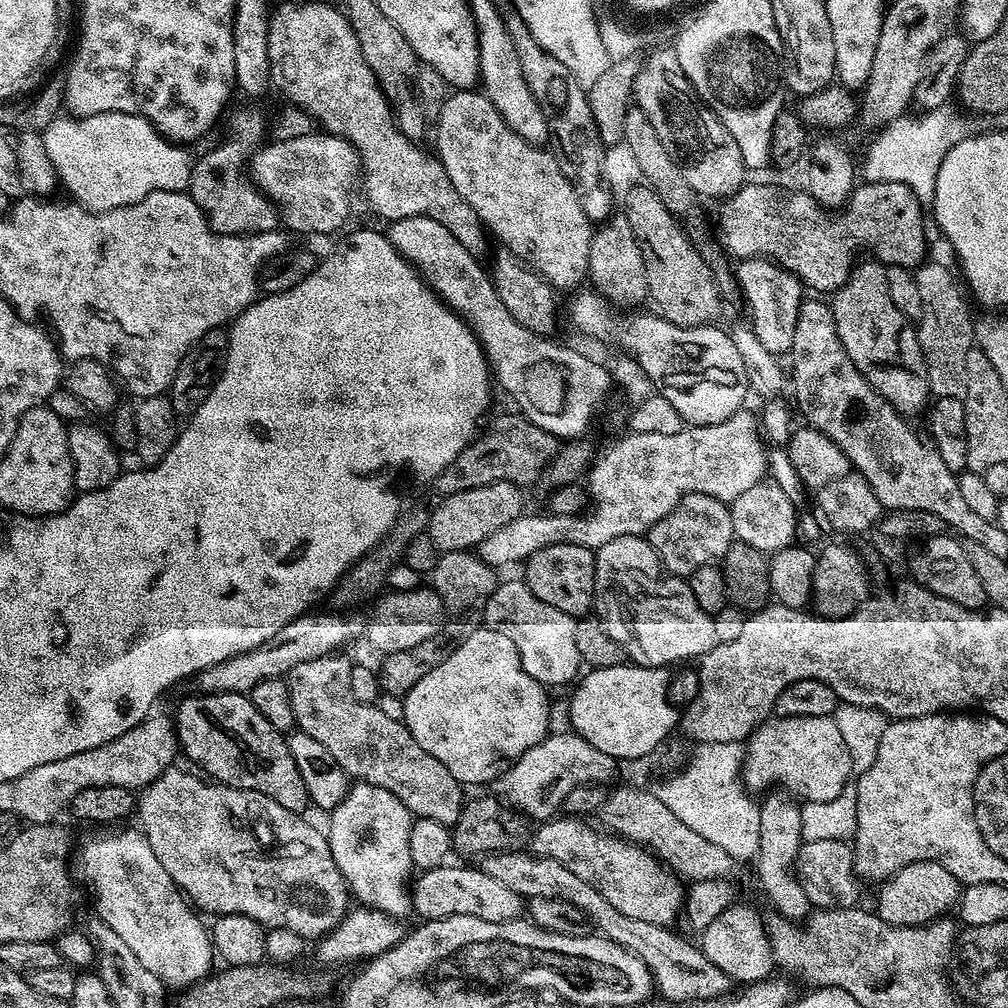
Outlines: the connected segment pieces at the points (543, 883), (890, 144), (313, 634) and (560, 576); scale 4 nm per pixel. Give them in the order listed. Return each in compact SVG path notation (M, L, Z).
M528 850L498 852L483 857L478 867L481 872L490 874L502 886L514 890L514 894L525 898L558 898L568 902L579 910L583 919L592 923L599 935L605 936L610 942L616 942L626 950L633 952L647 966L657 993L661 992L672 1004L687 1006L691 1000L709 1000L726 996L730 991L730 981L718 966L714 966L704 951L695 943L682 940L669 927L654 922L638 922L638 918L626 918L590 882L582 882L574 870L566 870L560 862L554 862L545 856L534 856Z
M952 106L933 108L923 113L921 120L901 118L892 120L875 133L872 145L864 156L862 176L869 184L878 182L902 182L920 199L921 205L931 205L934 198L934 182L942 158L966 136L964 120Z
M312 610L303 616L294 618L294 622L290 622L286 626L282 626L282 630L278 630L278 634L274 634L272 640L267 640L262 646L258 646L249 652L238 654L234 658L230 658L226 662L218 662L218 666L210 666L206 670L199 672L194 677L194 684L197 684L201 693L206 692L243 692L251 693L252 688L263 680L278 680L287 677L290 670L294 670L294 666L298 666L298 662L314 662L314 658L322 658L339 653L346 644L351 640L356 640L365 635L366 620L360 612L356 610L327 610L328 612L316 612L320 610Z
M577 544L546 546L528 557L523 568L524 583L538 599L546 602L546 606L554 606L554 610L562 610L573 618L583 617L593 611L592 591L596 577L596 558L593 549Z

